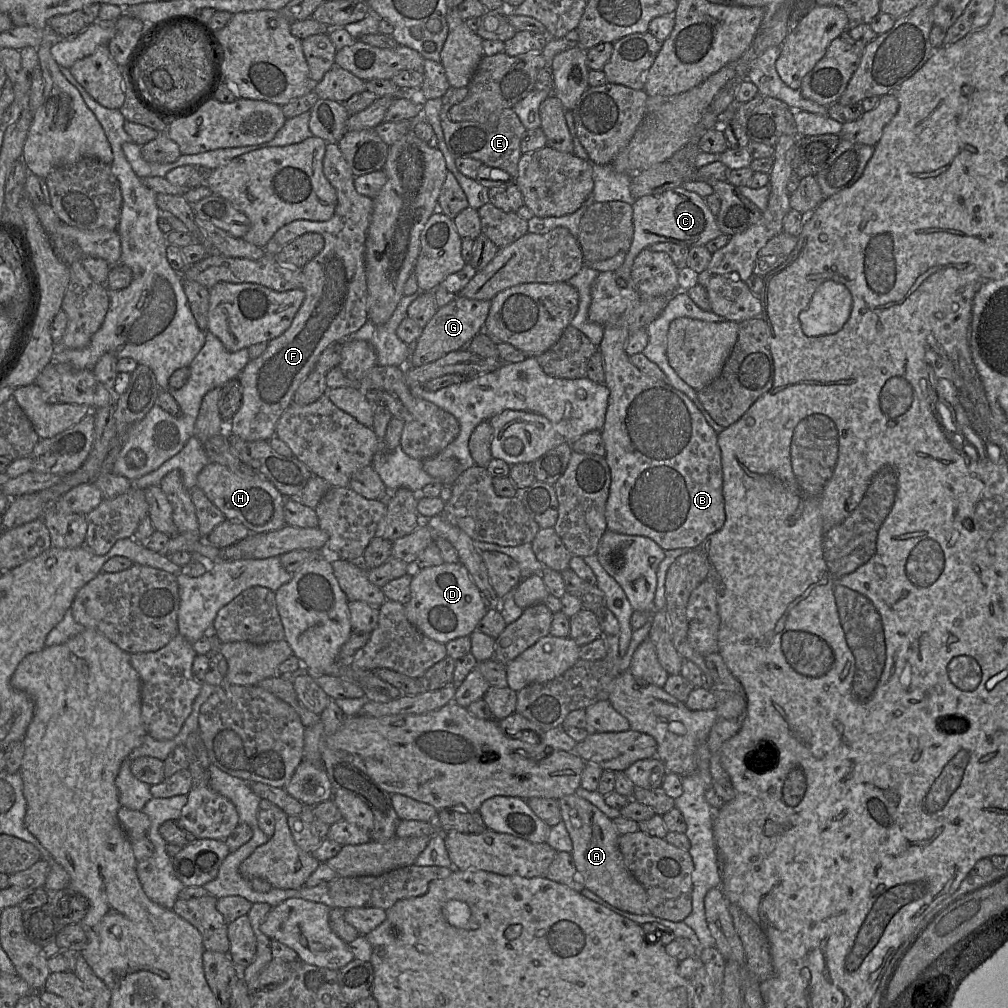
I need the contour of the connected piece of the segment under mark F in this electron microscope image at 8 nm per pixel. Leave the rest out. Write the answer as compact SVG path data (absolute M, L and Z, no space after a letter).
M327 143L323 173L337 193L337 206L332 218L328 221L292 221L278 229L264 247L267 255L275 255L286 244L305 233L318 233L324 239L323 249L301 269L305 299L290 327L280 336L270 340L266 350L259 357L250 359L238 376L242 387L242 402L237 412L226 421L226 432L246 441L269 440L274 436L279 417L292 403L293 396L300 384L314 370L321 353L331 344L349 338L368 320L365 242L373 213L373 199L356 191L355 176L337 143Z

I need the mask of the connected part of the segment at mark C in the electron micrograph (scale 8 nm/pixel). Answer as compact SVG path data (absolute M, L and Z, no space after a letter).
M681 186L660 194L645 195L632 205L634 233L631 246L626 252L623 264L615 273L620 287L629 286L631 268L636 256L644 249L658 242L669 242L687 247L705 246L709 241L722 234L716 216L712 214L705 200L695 192Z

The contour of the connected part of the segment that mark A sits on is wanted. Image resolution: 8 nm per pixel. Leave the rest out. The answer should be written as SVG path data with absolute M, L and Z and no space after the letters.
M575 793L559 801L562 822L572 841L571 855L584 885L612 906L637 915L648 915L648 896L643 886L634 878L624 864L619 848L619 833L613 821L589 801Z

